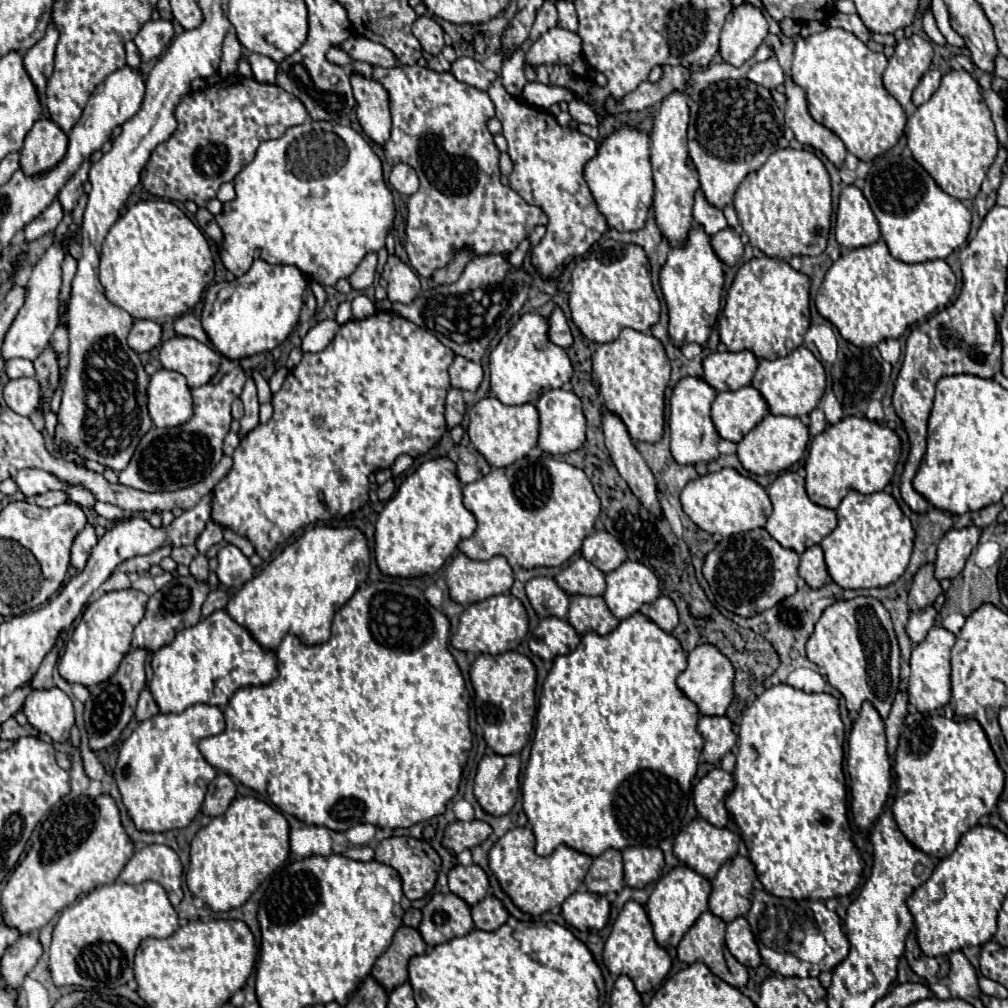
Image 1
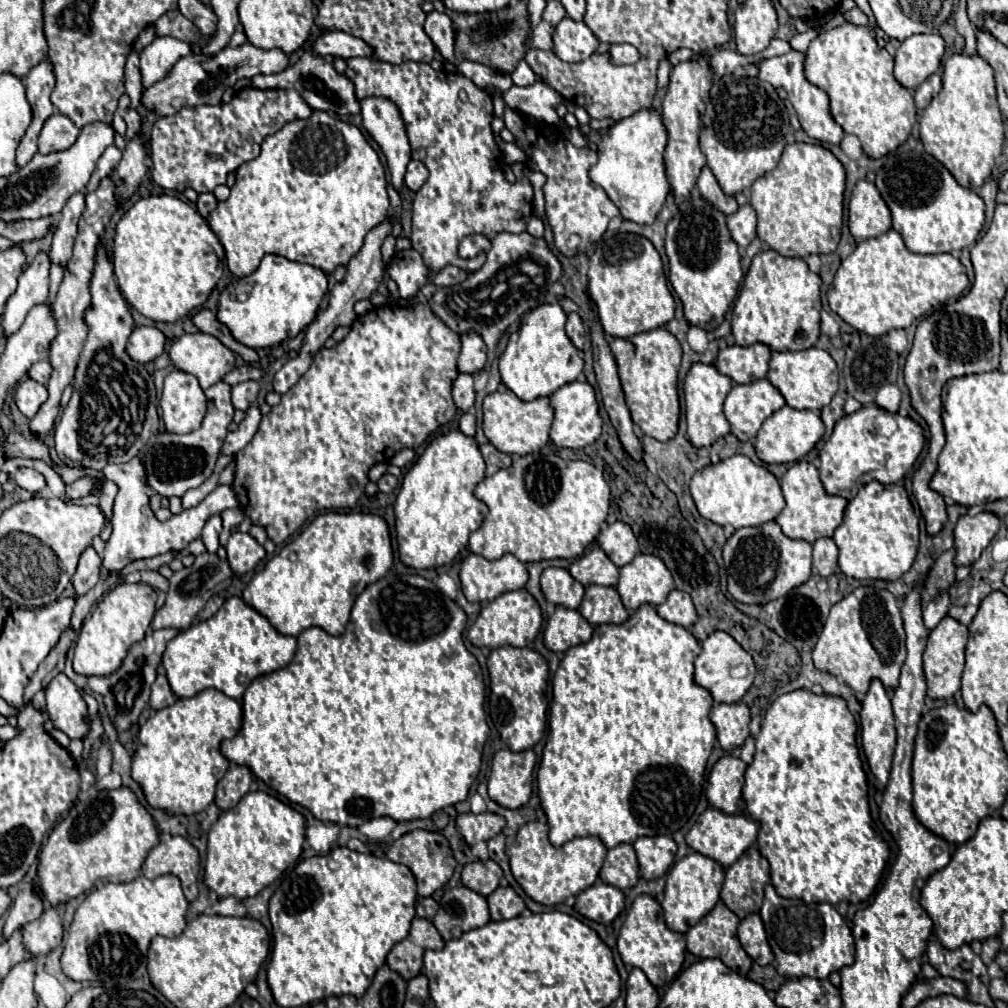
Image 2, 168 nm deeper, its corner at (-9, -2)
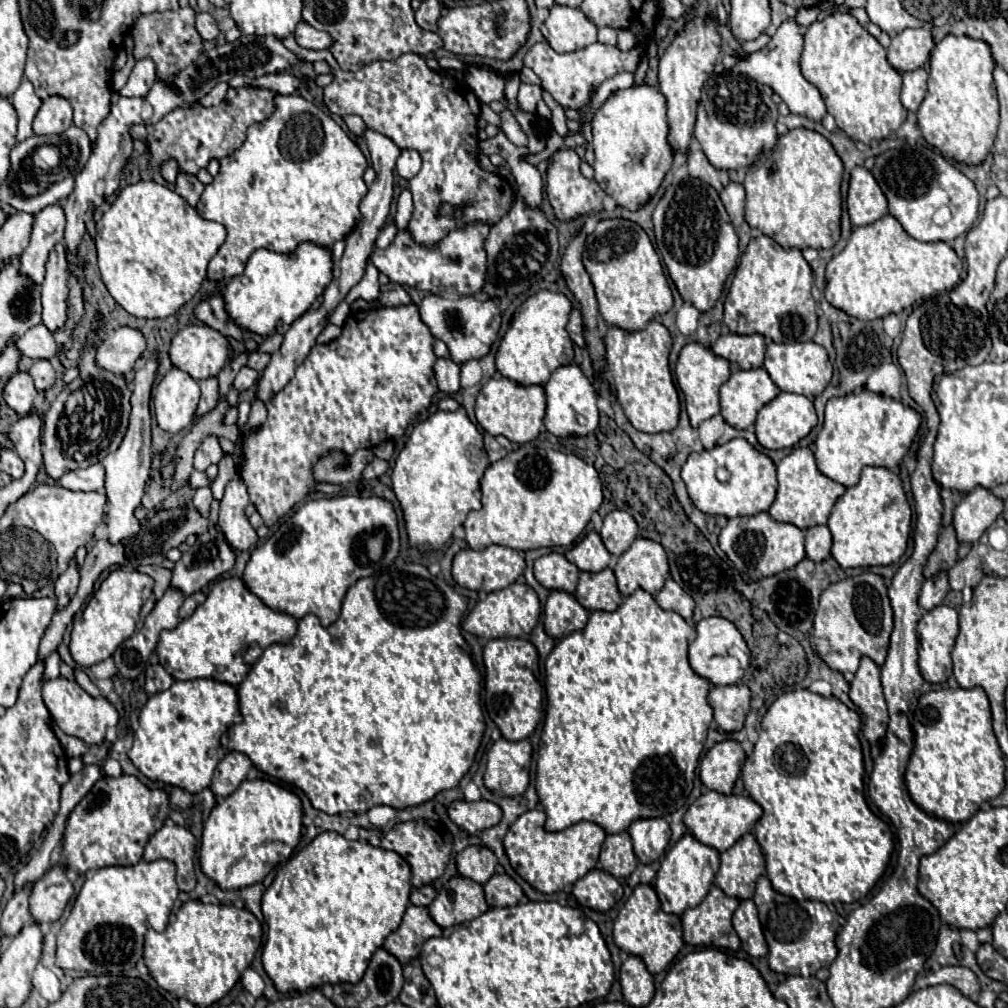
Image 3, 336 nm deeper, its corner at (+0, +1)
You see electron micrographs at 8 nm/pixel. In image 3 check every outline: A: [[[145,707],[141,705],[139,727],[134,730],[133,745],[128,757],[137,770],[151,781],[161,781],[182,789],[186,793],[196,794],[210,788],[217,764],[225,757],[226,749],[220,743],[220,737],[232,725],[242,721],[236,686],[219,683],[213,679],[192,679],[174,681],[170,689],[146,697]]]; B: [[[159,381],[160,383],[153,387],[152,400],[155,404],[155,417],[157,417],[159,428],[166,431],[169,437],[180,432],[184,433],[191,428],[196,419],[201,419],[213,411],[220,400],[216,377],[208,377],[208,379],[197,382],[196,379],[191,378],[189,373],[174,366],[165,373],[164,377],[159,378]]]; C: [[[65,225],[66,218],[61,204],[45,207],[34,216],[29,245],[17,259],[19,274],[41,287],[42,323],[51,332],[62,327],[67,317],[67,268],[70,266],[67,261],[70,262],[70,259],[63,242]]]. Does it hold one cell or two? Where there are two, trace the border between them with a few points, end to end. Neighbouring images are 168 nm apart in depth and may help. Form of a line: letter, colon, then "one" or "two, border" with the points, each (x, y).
A: one
B: two, border (198, 382), (199, 399), (195, 410), (197, 418)
C: two, border (62, 241), (59, 241), (48, 252), (45, 261), (44, 277), (40, 285)

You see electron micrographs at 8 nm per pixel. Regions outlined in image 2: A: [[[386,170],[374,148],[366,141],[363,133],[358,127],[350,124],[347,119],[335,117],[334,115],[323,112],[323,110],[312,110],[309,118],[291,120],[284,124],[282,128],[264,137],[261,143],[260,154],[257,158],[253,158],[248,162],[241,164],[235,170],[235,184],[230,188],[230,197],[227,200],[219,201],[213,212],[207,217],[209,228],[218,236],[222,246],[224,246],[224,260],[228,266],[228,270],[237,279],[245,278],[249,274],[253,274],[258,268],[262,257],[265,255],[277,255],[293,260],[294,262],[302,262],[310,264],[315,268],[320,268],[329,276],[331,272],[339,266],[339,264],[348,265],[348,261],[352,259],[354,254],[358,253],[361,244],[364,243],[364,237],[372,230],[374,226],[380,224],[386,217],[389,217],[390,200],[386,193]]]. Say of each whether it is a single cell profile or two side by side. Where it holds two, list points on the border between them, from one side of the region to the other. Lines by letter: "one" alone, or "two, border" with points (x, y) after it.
A: one

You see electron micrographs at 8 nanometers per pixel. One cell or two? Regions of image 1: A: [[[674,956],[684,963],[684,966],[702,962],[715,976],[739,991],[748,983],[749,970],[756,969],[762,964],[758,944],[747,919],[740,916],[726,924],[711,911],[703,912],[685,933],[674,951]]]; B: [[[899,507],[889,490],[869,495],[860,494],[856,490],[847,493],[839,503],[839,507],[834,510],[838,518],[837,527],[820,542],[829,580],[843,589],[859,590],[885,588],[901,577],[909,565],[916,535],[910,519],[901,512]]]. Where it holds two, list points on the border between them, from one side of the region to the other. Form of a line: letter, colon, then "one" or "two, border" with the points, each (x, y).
A: two, border (727, 924), (725, 926), (724, 938), (726, 948), (748, 970)
B: one

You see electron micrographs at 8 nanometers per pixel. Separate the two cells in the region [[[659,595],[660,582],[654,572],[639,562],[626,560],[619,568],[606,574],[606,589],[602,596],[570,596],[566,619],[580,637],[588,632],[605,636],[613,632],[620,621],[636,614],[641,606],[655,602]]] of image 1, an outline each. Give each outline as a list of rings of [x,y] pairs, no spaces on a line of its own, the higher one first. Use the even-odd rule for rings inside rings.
[[[626,560],[606,574],[602,598],[617,620],[626,620],[641,606],[655,602],[661,595],[660,582],[654,572],[639,562]]]
[[[570,596],[567,622],[582,637],[588,632],[605,636],[613,632],[620,620],[617,620],[608,609],[602,596]]]

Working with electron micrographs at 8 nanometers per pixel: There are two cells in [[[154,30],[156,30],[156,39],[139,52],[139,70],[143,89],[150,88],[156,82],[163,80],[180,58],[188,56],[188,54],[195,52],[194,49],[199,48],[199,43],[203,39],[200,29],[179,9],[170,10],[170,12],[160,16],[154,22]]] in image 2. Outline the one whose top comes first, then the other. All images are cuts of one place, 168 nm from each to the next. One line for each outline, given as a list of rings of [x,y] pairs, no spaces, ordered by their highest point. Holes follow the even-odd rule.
[[[179,9],[170,10],[170,12],[160,16],[154,22],[154,30],[156,30],[157,37],[171,36],[189,44],[194,49],[199,48],[199,43],[203,39],[200,29],[195,26],[194,22],[186,18]]]
[[[171,36],[156,37],[139,52],[139,70],[143,89],[163,80],[180,58],[195,52],[189,44]]]

